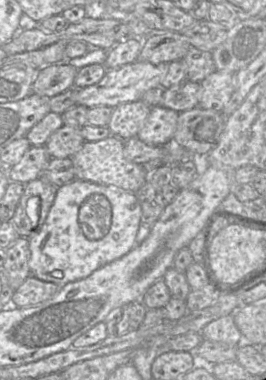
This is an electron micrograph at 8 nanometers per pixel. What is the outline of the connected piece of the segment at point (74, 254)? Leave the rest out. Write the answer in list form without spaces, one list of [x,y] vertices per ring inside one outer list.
[[[74,179],[59,187],[40,231],[28,239],[30,275],[62,288],[121,258],[136,246],[142,208],[136,193]]]

